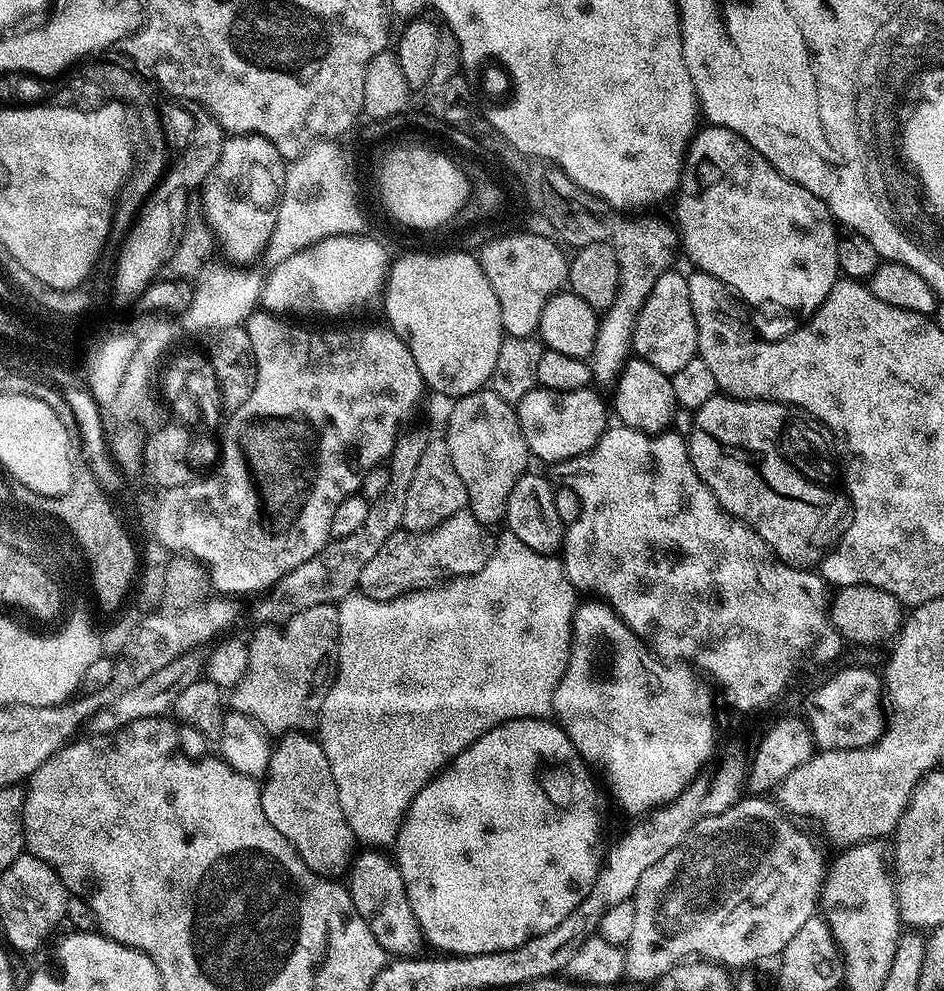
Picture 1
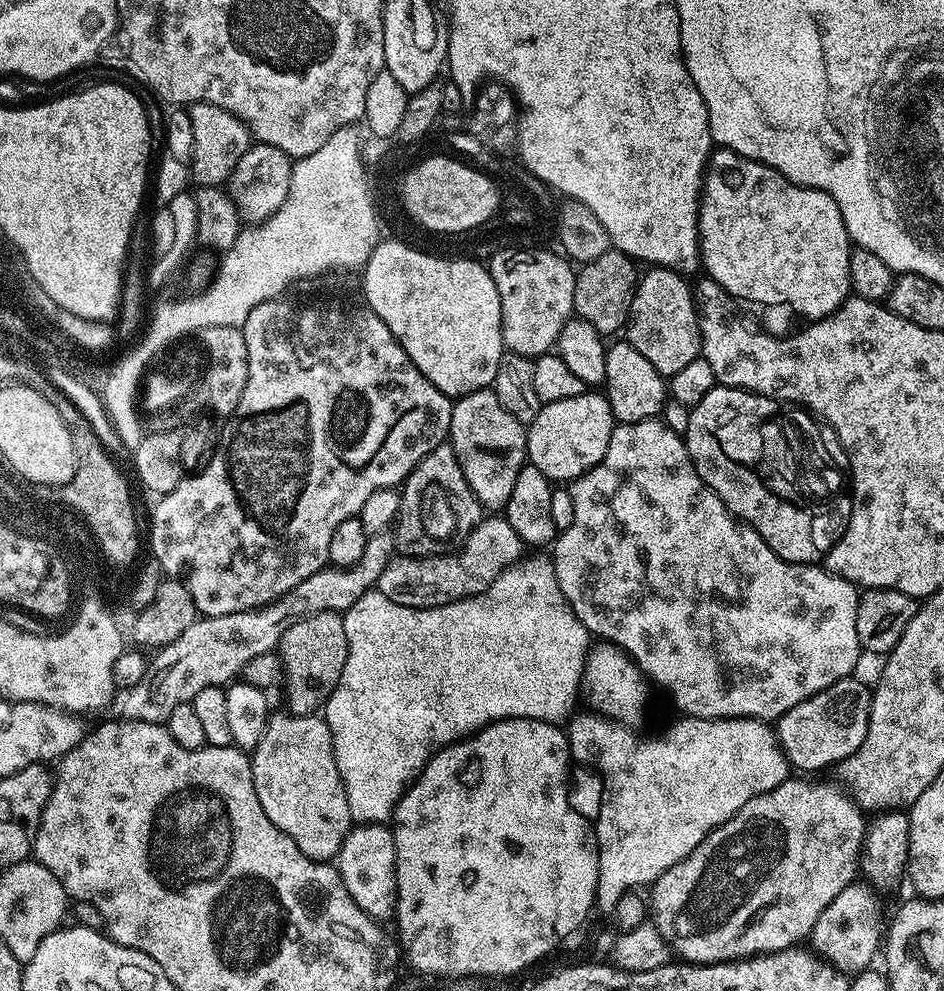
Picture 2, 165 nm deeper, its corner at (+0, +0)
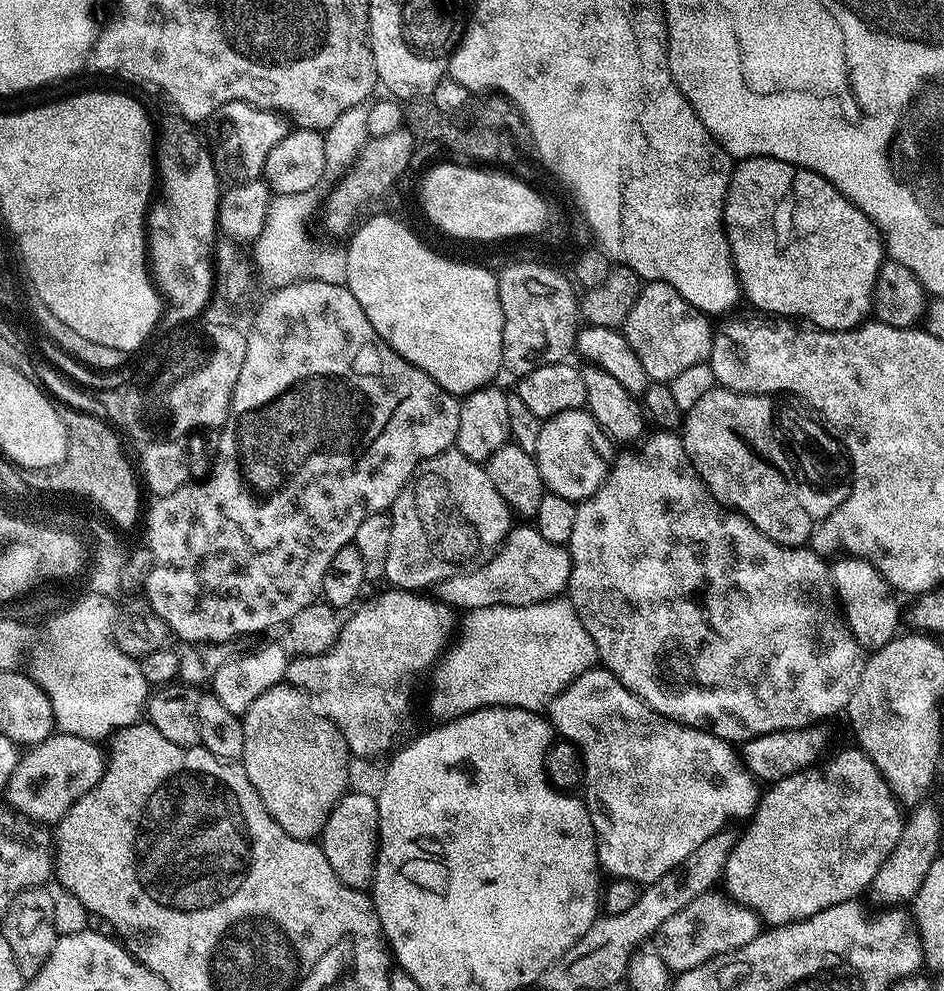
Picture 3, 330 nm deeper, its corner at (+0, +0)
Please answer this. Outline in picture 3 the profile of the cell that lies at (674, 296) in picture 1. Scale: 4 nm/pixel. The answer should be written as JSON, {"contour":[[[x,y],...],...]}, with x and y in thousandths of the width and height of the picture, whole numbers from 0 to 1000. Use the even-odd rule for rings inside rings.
{"contour":[[[696,283],[683,286],[678,292],[676,301],[663,317],[659,334],[667,353],[676,357],[680,373],[684,373],[688,384],[707,385],[718,381],[722,373],[730,369],[747,366],[754,356],[754,337],[756,327],[747,316],[740,315],[714,289]]]}

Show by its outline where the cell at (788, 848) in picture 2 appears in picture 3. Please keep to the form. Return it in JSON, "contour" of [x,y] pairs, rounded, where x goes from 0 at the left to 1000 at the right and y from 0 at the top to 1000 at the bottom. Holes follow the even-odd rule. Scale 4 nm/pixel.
{"contour":[[[901,753],[895,759],[890,759],[874,775],[870,773],[861,773],[855,777],[842,779],[840,783],[834,783],[827,787],[821,788],[817,792],[815,799],[810,798],[806,802],[801,818],[797,820],[791,828],[792,837],[779,849],[778,855],[773,861],[773,880],[784,884],[784,904],[783,911],[788,912],[796,920],[801,921],[806,929],[814,934],[825,934],[827,932],[844,932],[847,928],[858,926],[862,922],[867,922],[871,918],[875,918],[879,914],[888,914],[897,908],[907,908],[910,900],[918,901],[924,895],[924,887],[926,882],[930,882],[930,878],[934,874],[934,870],[939,870],[939,866],[947,858],[947,854],[951,850],[951,846],[958,837],[958,827],[953,819],[954,814],[949,810],[949,806],[945,803],[945,798],[939,793],[939,789],[934,785],[934,781],[926,773],[926,769],[922,769],[919,762],[911,758],[910,754]]]}

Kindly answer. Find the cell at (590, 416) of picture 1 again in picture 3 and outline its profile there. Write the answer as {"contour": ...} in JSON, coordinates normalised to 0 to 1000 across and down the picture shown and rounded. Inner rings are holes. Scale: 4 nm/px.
{"contour":[[[619,412],[600,414],[595,418],[584,420],[581,424],[575,425],[566,459],[577,493],[607,507],[624,505],[636,493],[640,483],[644,481],[644,473],[647,472],[650,463],[648,451],[650,451],[648,441],[638,434],[638,430]]]}

